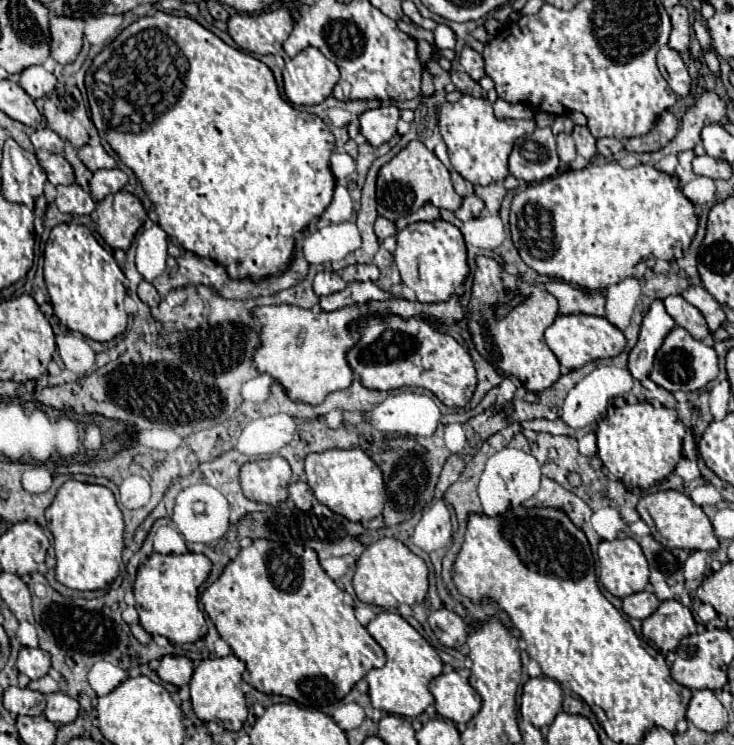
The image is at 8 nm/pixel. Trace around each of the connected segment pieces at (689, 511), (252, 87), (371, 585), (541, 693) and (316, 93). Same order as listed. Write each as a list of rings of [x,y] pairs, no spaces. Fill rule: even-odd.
[[[656,491],[646,497],[642,497],[636,505],[640,519],[650,527],[650,533],[656,541],[660,541],[664,547],[678,547],[686,551],[716,551],[718,549],[718,539],[714,535],[712,523],[698,507],[692,503],[692,499],[680,491]]]
[[[156,11],[154,15],[146,15],[132,25],[128,25],[112,43],[108,43],[92,61],[92,65],[86,71],[86,93],[88,93],[88,105],[92,121],[100,135],[106,135],[106,141],[116,151],[120,161],[134,171],[138,181],[142,183],[146,195],[154,203],[154,211],[158,215],[158,225],[174,237],[184,249],[200,255],[210,257],[218,261],[220,265],[228,267],[234,277],[268,277],[268,275],[280,275],[290,259],[292,259],[292,247],[294,247],[294,235],[300,233],[314,217],[320,217],[324,209],[332,201],[334,193],[334,175],[330,171],[330,155],[334,149],[334,137],[328,129],[328,125],[308,111],[294,109],[288,101],[280,97],[276,79],[268,65],[258,61],[256,57],[226,45],[220,37],[216,37],[212,31],[204,29],[198,21],[190,17],[176,17],[162,11]]]
[[[384,537],[362,551],[362,555],[356,561],[356,573],[352,585],[356,597],[368,605],[378,605],[382,609],[396,609],[402,603],[414,605],[414,603],[422,603],[426,597],[428,567],[402,541]]]
[[[548,677],[528,679],[520,703],[522,719],[530,721],[538,729],[550,725],[554,717],[562,711],[562,699],[564,695],[556,681]]]
[[[316,47],[300,51],[294,59],[286,61],[284,89],[294,105],[318,105],[332,95],[340,79],[338,67],[326,59]]]

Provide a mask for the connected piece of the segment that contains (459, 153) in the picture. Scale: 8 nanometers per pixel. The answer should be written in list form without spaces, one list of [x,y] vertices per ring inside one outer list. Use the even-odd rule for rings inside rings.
[[[462,95],[456,103],[444,103],[440,109],[440,133],[448,145],[452,167],[474,185],[490,185],[504,181],[508,175],[508,155],[516,137],[536,129],[534,119],[498,119],[488,99]]]

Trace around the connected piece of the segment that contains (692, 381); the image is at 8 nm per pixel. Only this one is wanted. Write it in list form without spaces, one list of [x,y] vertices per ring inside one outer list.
[[[682,327],[672,329],[672,333],[664,339],[662,347],[656,353],[654,369],[650,371],[650,379],[668,391],[698,391],[700,387],[706,387],[710,381],[714,381],[716,375],[718,375],[716,351],[704,341],[696,341]]]

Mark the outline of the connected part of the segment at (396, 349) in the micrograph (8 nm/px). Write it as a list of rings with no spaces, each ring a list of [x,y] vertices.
[[[366,317],[360,323],[360,341],[348,351],[348,363],[364,387],[398,389],[422,387],[432,391],[448,407],[464,407],[478,385],[470,353],[450,335],[428,327],[424,321],[390,317]]]

